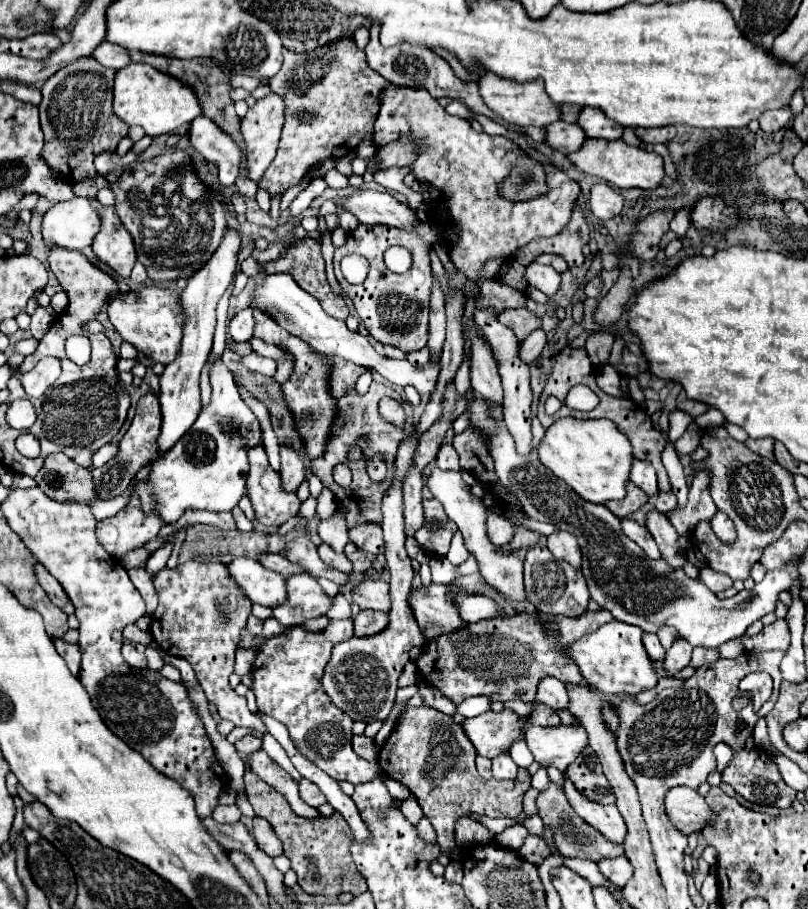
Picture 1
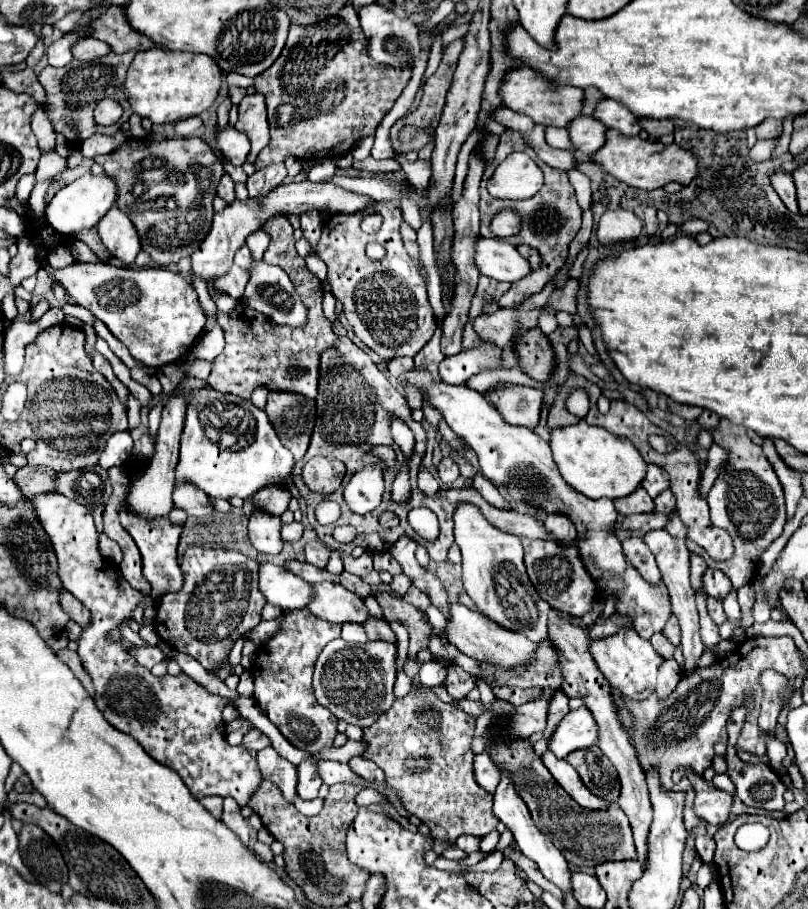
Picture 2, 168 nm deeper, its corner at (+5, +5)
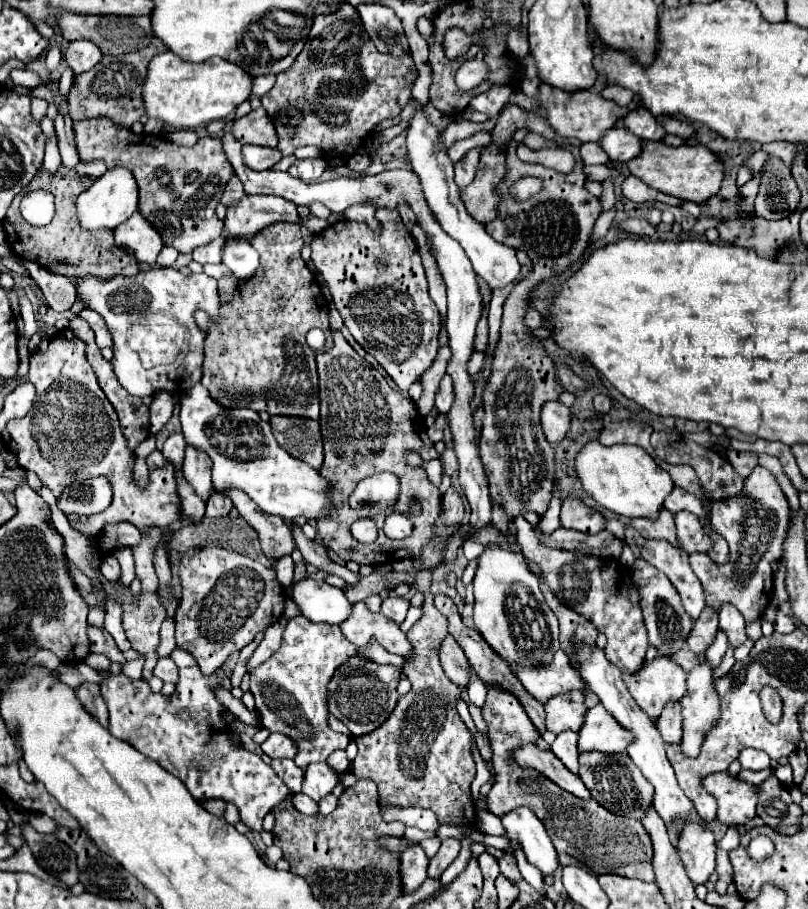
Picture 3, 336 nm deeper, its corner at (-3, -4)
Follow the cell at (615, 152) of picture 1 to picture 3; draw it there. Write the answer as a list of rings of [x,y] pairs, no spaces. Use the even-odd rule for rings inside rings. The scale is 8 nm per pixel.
[[[643,141],[641,153],[627,161],[629,171],[633,177],[641,179],[645,185],[673,195],[677,199],[685,201],[697,201],[705,203],[713,193],[721,187],[721,163],[719,159],[701,145],[681,145],[681,147],[667,147],[661,141]]]

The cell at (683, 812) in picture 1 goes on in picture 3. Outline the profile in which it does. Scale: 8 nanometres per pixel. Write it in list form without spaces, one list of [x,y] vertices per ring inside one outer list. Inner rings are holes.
[[[711,773],[703,779],[703,787],[717,801],[717,819],[723,825],[747,825],[755,817],[757,793],[755,785],[743,783],[723,773]]]

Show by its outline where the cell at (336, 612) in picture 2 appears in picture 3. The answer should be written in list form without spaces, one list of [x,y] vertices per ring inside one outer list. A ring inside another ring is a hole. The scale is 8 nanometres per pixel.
[[[363,601],[353,603],[349,617],[339,623],[339,629],[357,647],[367,645],[371,639],[375,639],[389,653],[397,653],[401,657],[411,655],[411,643],[399,625],[391,619],[385,619],[381,613],[371,613]]]

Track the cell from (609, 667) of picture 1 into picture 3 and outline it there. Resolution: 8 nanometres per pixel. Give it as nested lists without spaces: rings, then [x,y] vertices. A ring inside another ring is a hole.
[[[661,655],[651,663],[643,663],[635,673],[623,671],[623,683],[653,721],[657,721],[669,699],[681,699],[685,695],[685,679],[687,673],[669,657]]]

